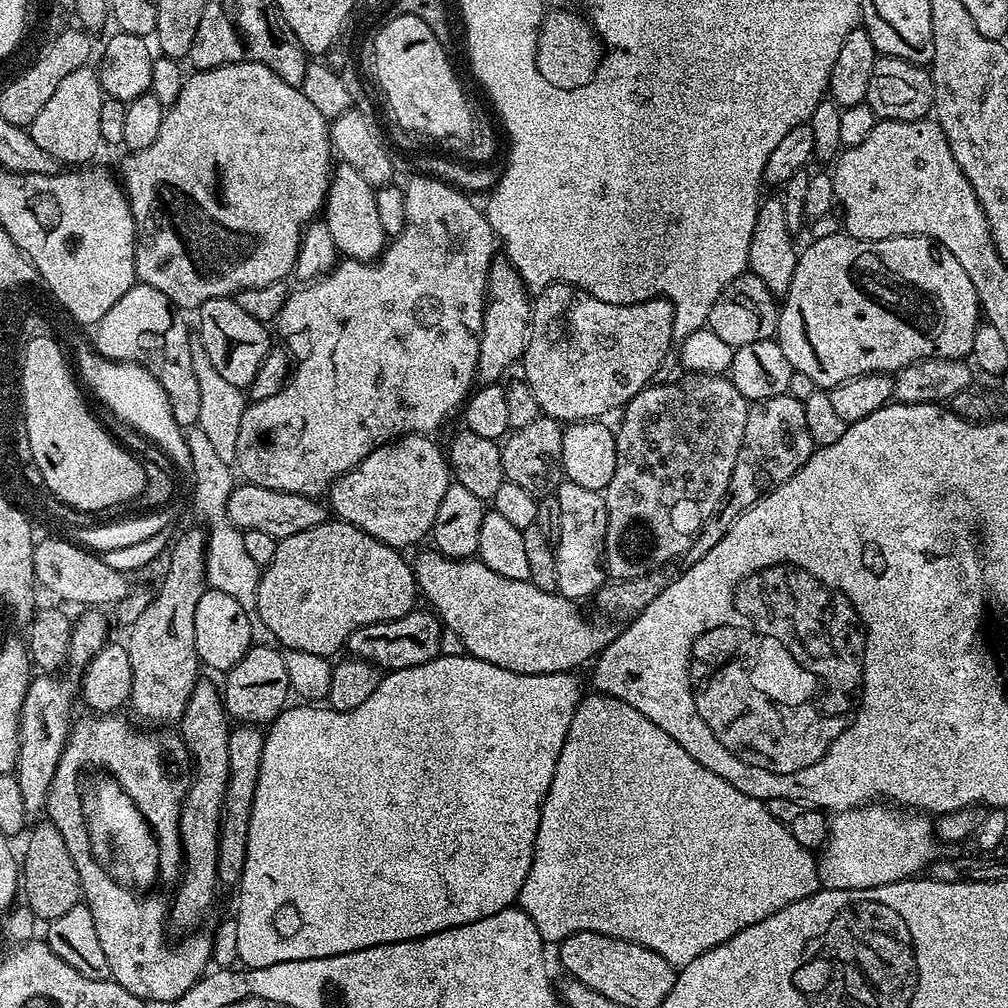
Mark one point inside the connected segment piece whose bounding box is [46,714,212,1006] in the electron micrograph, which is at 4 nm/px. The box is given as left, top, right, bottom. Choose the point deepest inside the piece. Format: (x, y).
(132, 931)

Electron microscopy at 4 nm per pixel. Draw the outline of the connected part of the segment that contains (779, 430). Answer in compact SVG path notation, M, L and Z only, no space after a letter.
M787 394L755 401L746 414L746 434L742 434L742 446L738 450L738 462L734 462L734 474L730 474L730 486L726 486L726 494L714 514L706 518L702 530L684 551L683 563L689 565L698 562L698 558L714 550L733 522L765 494L794 478L794 474L812 456L813 451L810 429L806 427L804 402Z

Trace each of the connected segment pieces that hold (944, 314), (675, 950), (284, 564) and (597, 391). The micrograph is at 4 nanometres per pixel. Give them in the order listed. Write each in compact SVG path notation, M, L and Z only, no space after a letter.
M837 230L833 236L820 236L813 244L808 244L805 248L803 245L799 249L794 266L794 278L790 282L788 295L783 297L779 313L780 320L776 323L775 339L780 345L782 354L786 354L786 362L790 362L793 372L801 372L812 378L817 389L820 390L833 388L867 372L895 374L900 369L910 366L910 362L925 360L931 356L946 356L949 360L971 357L976 327L982 322L980 299L974 290L974 282L970 282L970 274L962 270L958 258L954 258L950 250L946 250L929 236L895 236L881 240L859 240L840 230Z
M591 695L581 699L570 722L570 730L562 742L558 766L554 766L554 778L540 808L530 874L526 874L526 882L522 882L518 901L518 907L528 915L530 922L534 922L534 926L538 926L538 934L545 945L559 945L570 934L597 932L603 936L613 936L615 940L629 940L646 946L662 954L666 962L679 970L694 962L694 958L706 954L706 950L714 950L714 946L734 938L738 930L746 930L746 926L754 926L754 922L770 918L770 914L790 906L790 902L820 891L822 885L816 869L817 857L809 849L803 848L798 838L794 838L787 823L783 824L772 817L768 809L771 807L765 801L756 800L750 794L742 794L742 790L730 786L730 782L718 778L718 774L706 770L706 766L694 762L694 758L690 758L690 754L686 754L686 750L682 750L682 746L678 746L678 742L674 742L666 730L654 726L654 722L638 714L634 706L626 706L626 702L613 696Z
M339 518L329 519L327 522L314 526L310 530L302 530L302 534L290 534L290 538L277 543L274 550L274 562L270 562L268 567L261 571L260 581L258 582L256 609L262 618L262 622L268 627L269 637L283 649L298 650L306 654L332 658L335 657L334 654L339 648L343 649L347 645L350 634L354 634L354 630L358 630L362 626L370 626L378 622L390 622L394 618L402 618L407 612L411 612L417 607L418 589L413 565L409 561L407 564L400 556L403 555L397 549L390 547L389 544L383 544L378 538L358 530L353 524L348 524L345 520Z
M551 284L546 286L532 300L532 319L528 326L528 345L524 348L522 365L524 373L522 379L528 385L528 389L534 394L543 415L554 418L561 422L575 422L578 420L595 420L604 418L607 412L623 409L629 400L633 400L640 391L653 383L656 371L660 368L660 363L668 356L668 351L674 348L674 310L672 303L663 298L655 300L643 300L637 304L607 304L590 294L586 290L576 288L573 284Z

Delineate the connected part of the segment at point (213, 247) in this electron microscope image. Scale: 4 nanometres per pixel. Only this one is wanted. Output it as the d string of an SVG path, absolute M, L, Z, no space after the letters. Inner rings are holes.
M241 62L224 64L220 68L193 71L185 79L182 90L173 104L167 105L158 138L137 152L129 151L124 160L122 187L128 194L128 205L136 227L136 279L139 283L162 290L177 309L199 309L207 300L235 297L237 292L258 286L270 286L270 282L287 281L299 254L300 239L304 228L321 215L328 193L328 181L332 179L334 153L328 133L330 121L307 100L299 88L282 82L274 70L265 64Z

